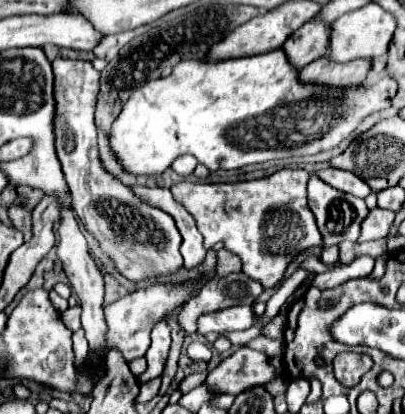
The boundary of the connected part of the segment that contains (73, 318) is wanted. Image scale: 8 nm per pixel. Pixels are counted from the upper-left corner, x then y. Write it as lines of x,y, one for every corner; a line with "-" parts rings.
73,306
73,308
67,308
65,312
61,312
61,318
63,318
63,324
75,332
81,328
81,320
79,320
79,314
81,314
81,306

